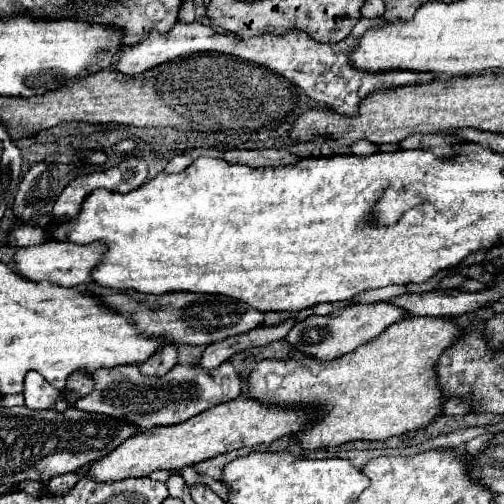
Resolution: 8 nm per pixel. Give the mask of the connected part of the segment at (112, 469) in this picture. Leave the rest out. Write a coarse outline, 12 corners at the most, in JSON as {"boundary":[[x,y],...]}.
{"boundary":[[238,397],[132,435],[94,461],[98,483],[180,471],[270,445],[306,411]]}

